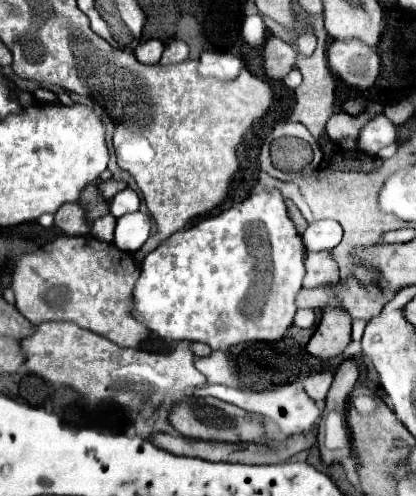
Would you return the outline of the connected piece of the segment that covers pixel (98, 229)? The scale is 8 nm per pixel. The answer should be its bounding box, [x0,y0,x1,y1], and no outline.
[91,214,116,242]

